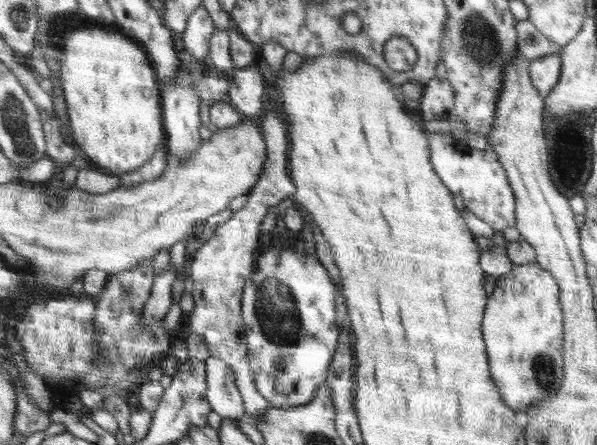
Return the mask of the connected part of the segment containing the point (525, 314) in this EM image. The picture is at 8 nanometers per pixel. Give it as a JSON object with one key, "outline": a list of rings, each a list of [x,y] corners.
{"outline":[[[526,263],[520,266],[514,266],[504,276],[499,276],[492,295],[488,298],[484,317],[482,320],[482,337],[484,337],[484,345],[488,357],[488,367],[490,367],[490,378],[494,382],[494,386],[498,389],[502,401],[519,414],[523,416],[534,403],[542,403],[550,397],[554,397],[558,393],[558,389],[562,386],[563,381],[563,335],[564,335],[564,315],[562,315],[562,307],[560,307],[560,289],[556,285],[556,279],[544,271],[538,263]]]}

